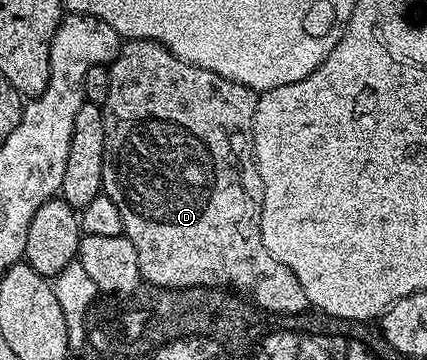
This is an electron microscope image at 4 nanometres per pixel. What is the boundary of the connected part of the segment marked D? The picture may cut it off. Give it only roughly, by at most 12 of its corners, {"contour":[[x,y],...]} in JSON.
{"contour":[[150,38],[102,188],[150,286],[301,315],[262,239],[258,94]]}

